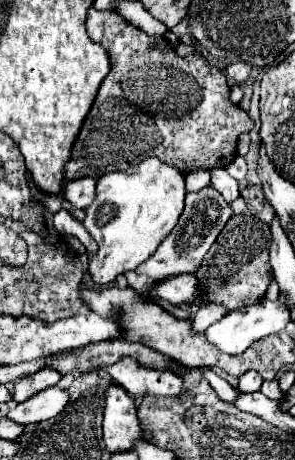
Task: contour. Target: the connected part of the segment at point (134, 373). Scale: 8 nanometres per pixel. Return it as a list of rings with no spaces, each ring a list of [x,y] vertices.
[[[123,357],[115,365],[101,365],[101,370],[107,371],[121,387],[127,389],[135,401],[143,401],[147,395],[161,397],[179,397],[181,395],[181,377],[171,371],[145,369],[145,365],[137,365],[133,357]]]

